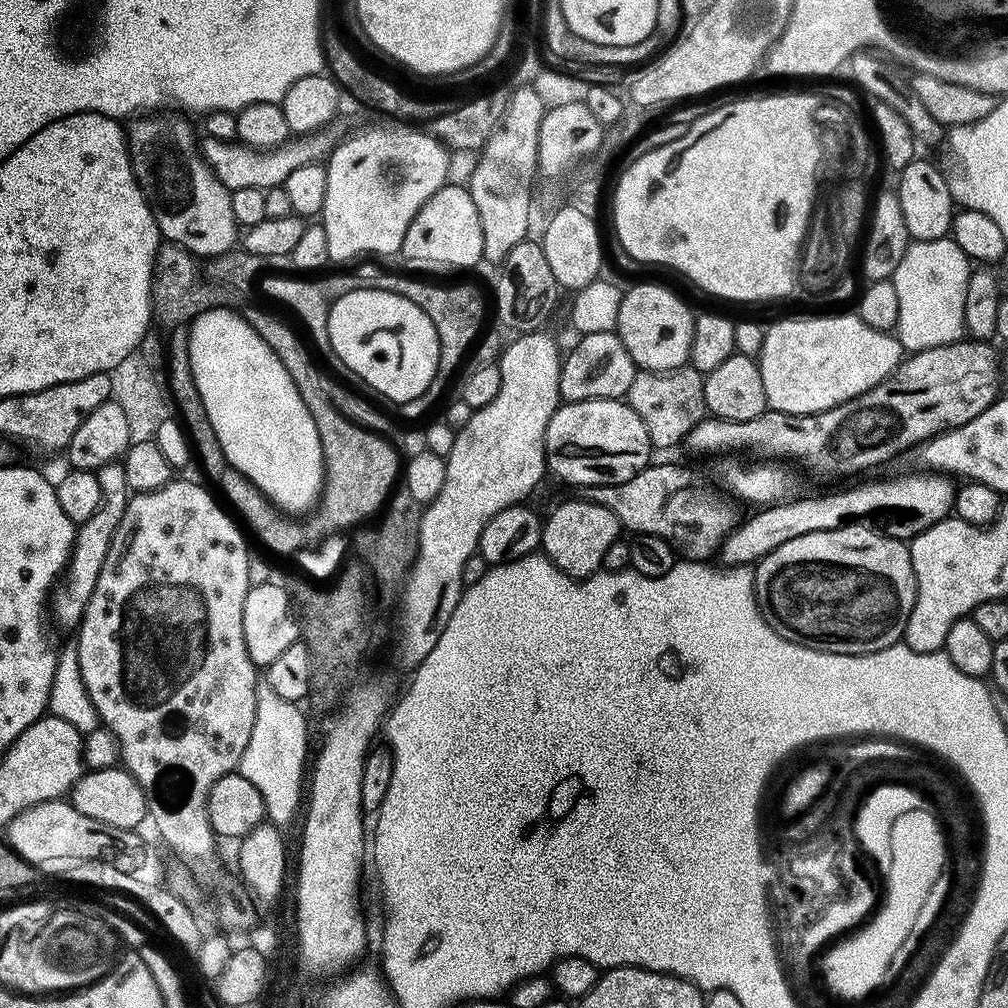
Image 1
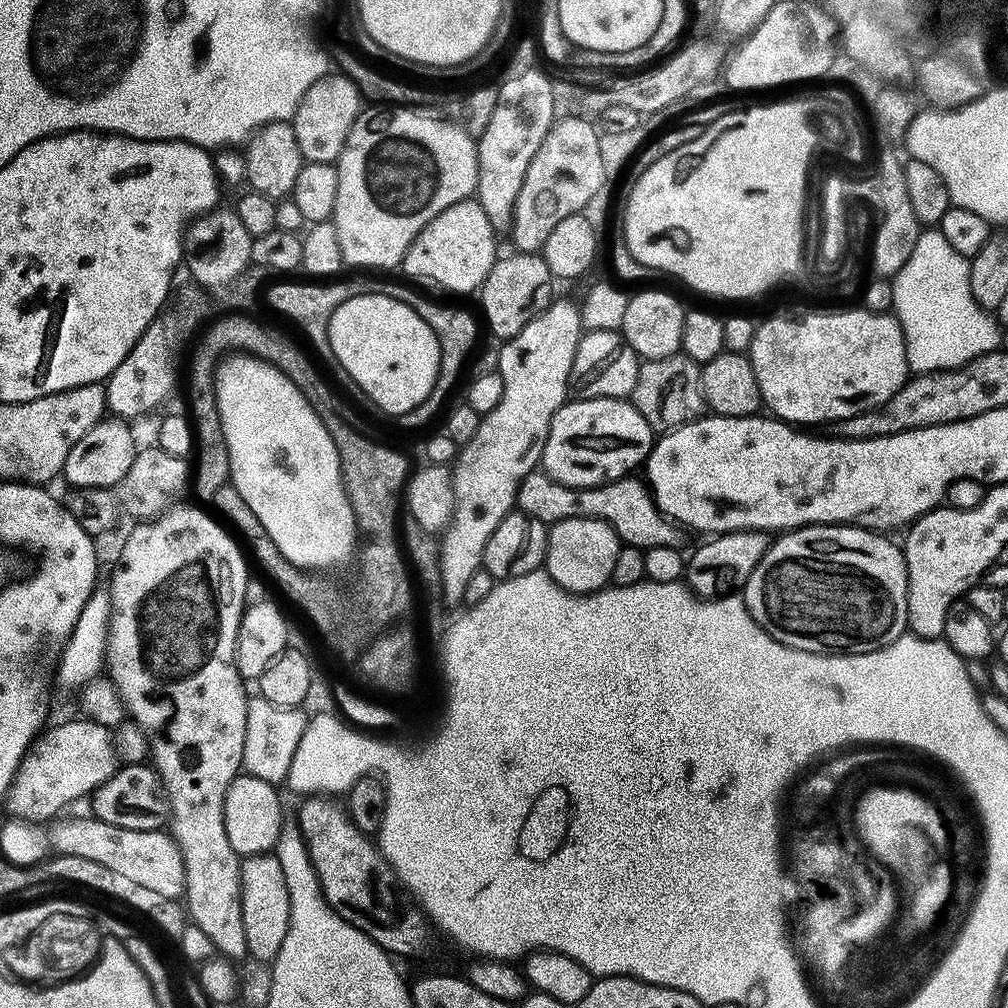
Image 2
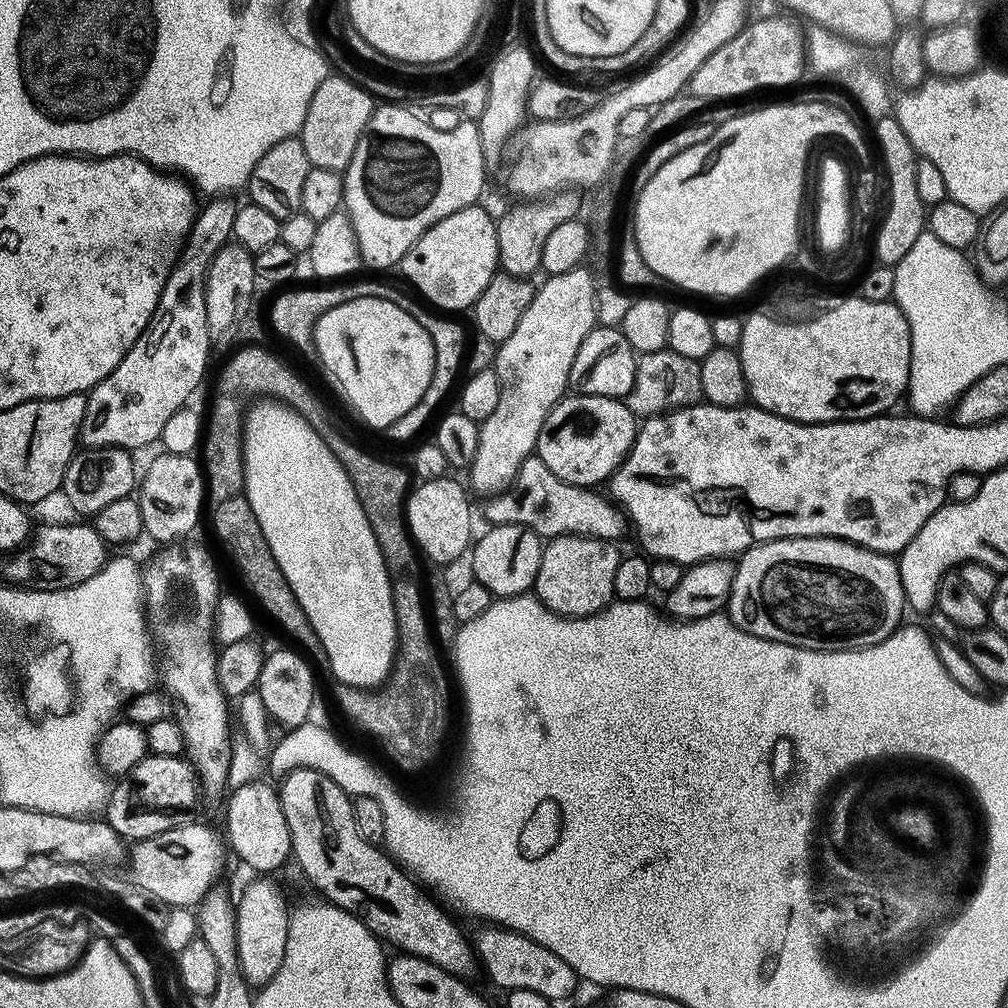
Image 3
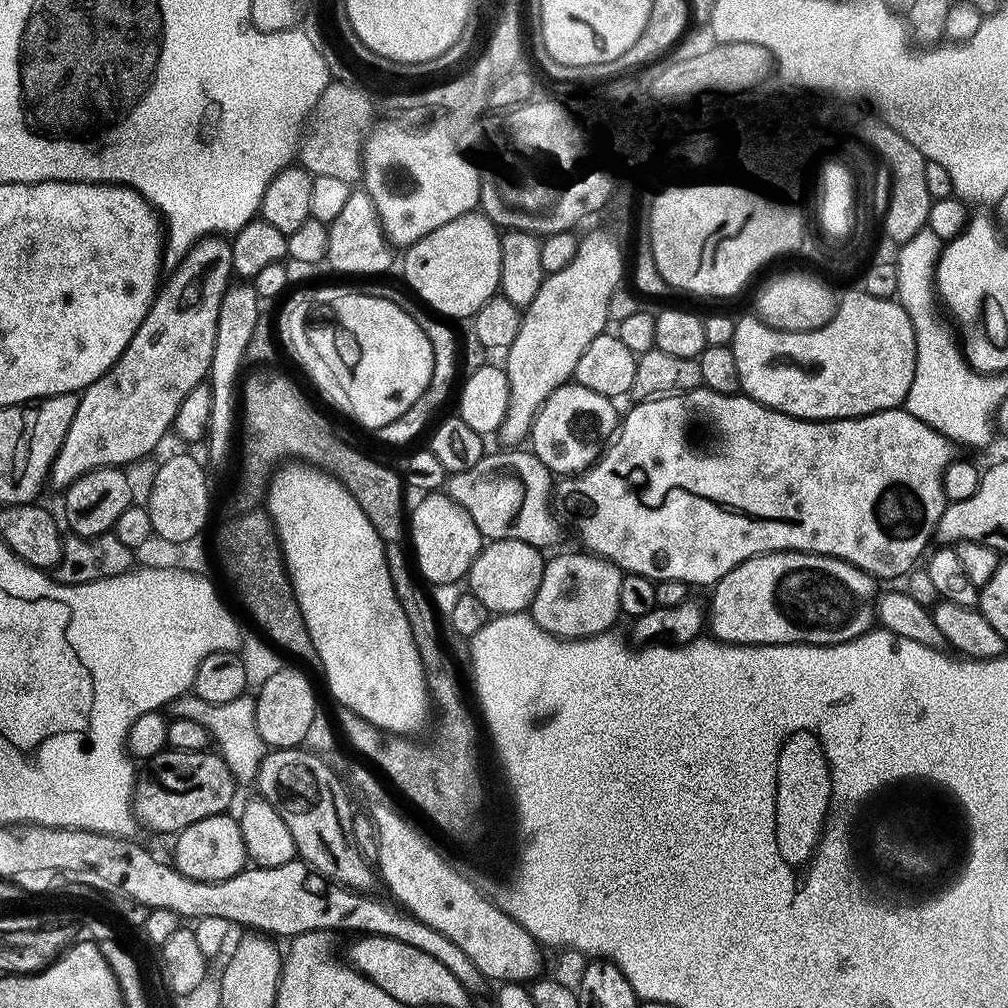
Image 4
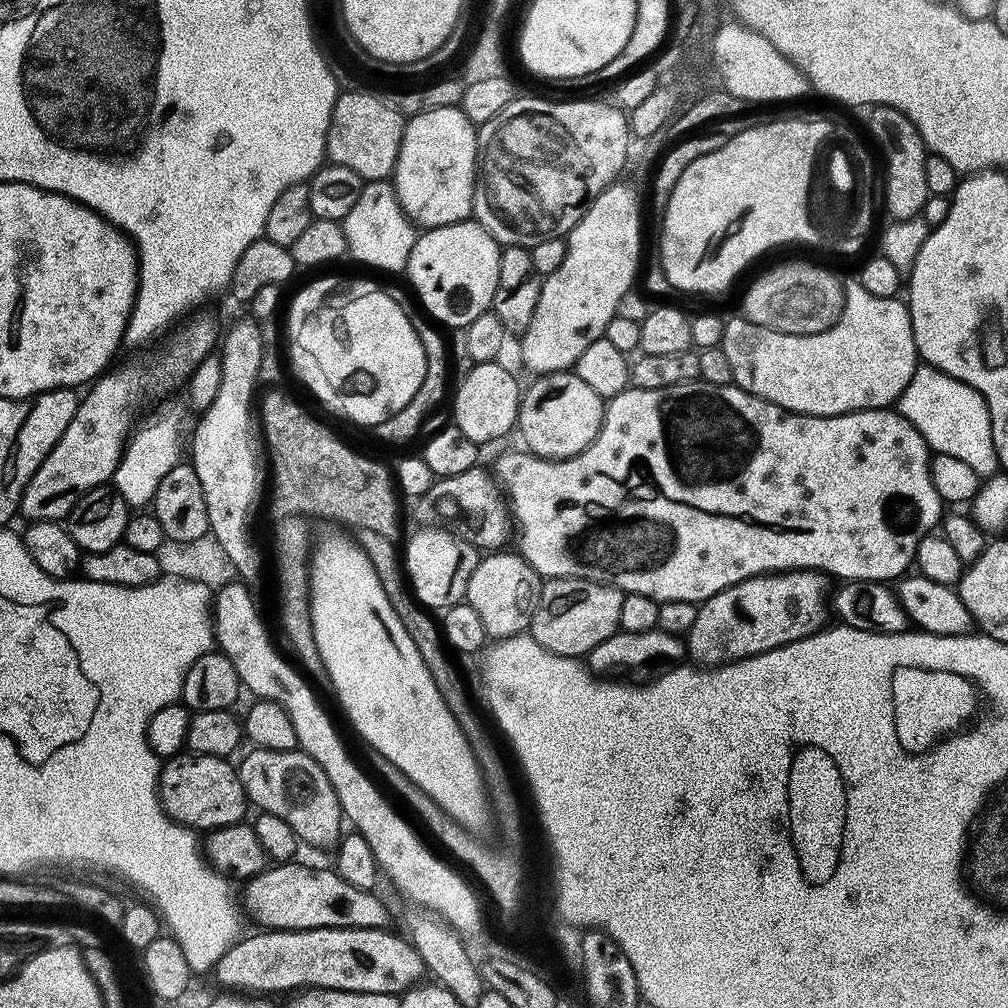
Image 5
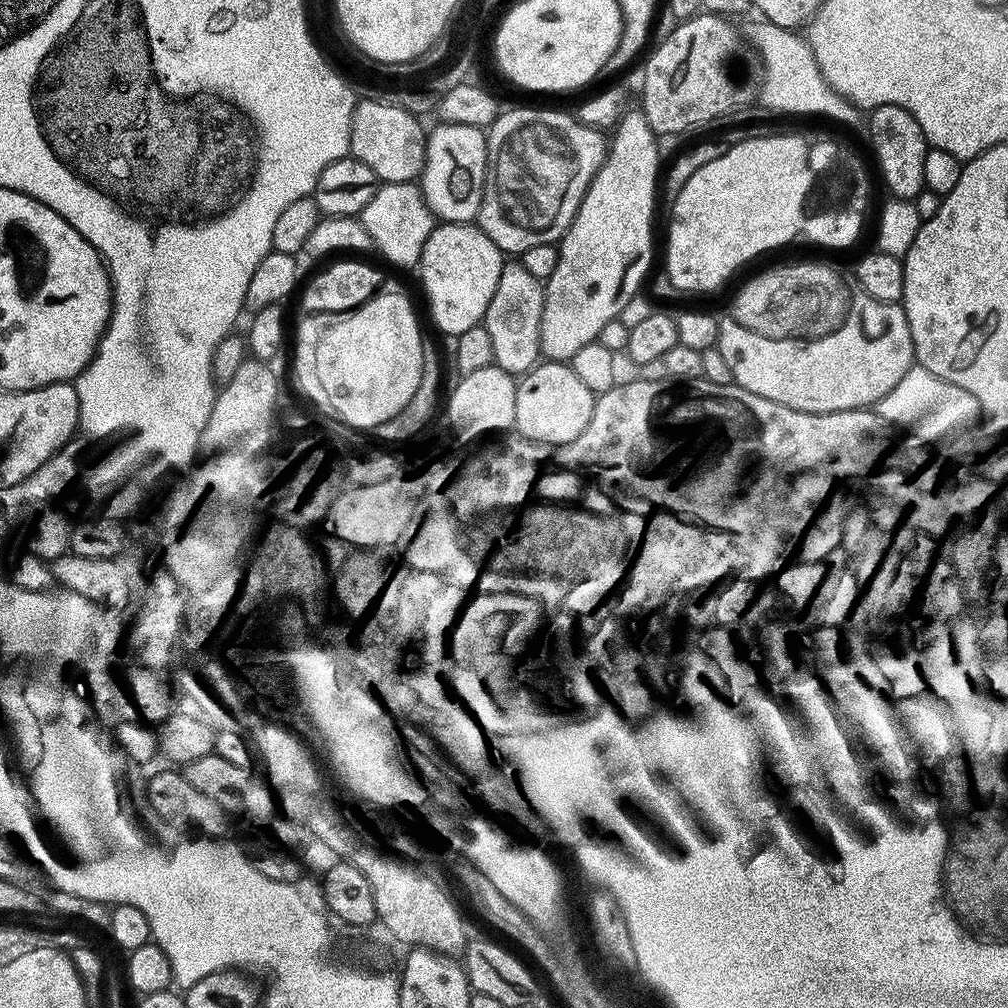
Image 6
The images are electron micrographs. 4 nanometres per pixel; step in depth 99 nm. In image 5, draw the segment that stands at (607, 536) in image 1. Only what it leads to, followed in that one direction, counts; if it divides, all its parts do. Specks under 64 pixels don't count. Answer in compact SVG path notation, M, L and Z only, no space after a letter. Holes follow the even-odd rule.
M551 578L543 581L538 606L532 615L530 635L534 637L542 647L559 656L571 656L573 658L587 657L606 638L610 638L620 628L619 615L622 611L622 602L625 593L613 584L605 584L598 580L579 580L578 578Z

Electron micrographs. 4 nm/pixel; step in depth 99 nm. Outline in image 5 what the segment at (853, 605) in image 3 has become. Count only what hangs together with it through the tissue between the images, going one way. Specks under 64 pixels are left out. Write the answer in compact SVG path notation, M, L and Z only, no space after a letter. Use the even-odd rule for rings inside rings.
M767 572L765 576L755 576L738 582L698 607L694 624L686 633L686 652L693 656L700 666L719 666L733 664L735 660L745 660L763 652L780 648L795 640L813 636L829 623L830 616L829 577L822 572Z

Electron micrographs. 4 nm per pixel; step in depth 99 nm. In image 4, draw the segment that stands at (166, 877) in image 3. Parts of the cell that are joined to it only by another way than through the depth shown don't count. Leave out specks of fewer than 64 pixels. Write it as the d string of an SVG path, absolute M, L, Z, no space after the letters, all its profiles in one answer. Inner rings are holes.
M232 814L202 818L202 822L186 826L186 830L179 832L175 840L176 845L173 846L170 857L171 863L191 880L222 882L226 878L234 878L234 874L243 872L249 863L246 842L242 842L240 821Z

